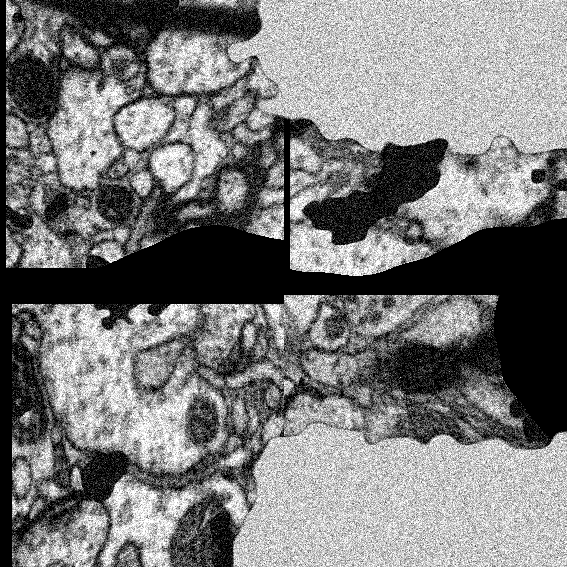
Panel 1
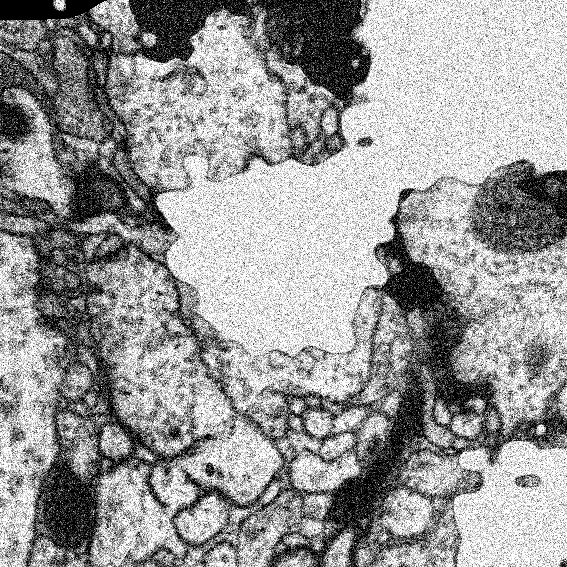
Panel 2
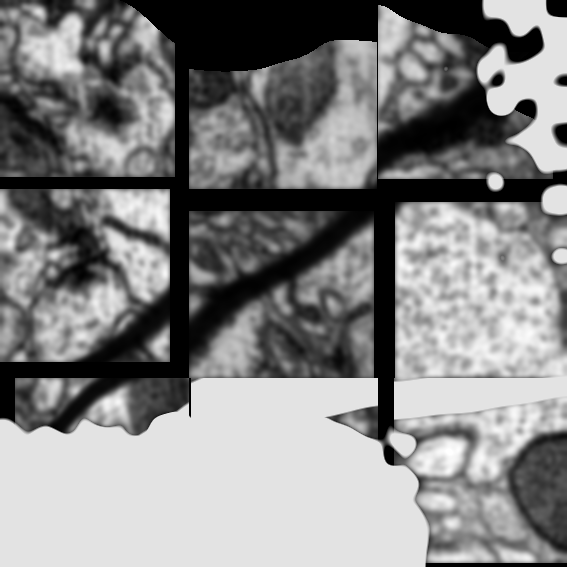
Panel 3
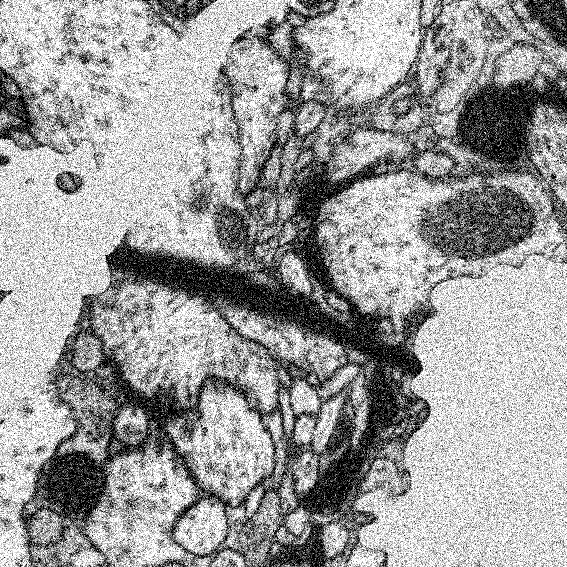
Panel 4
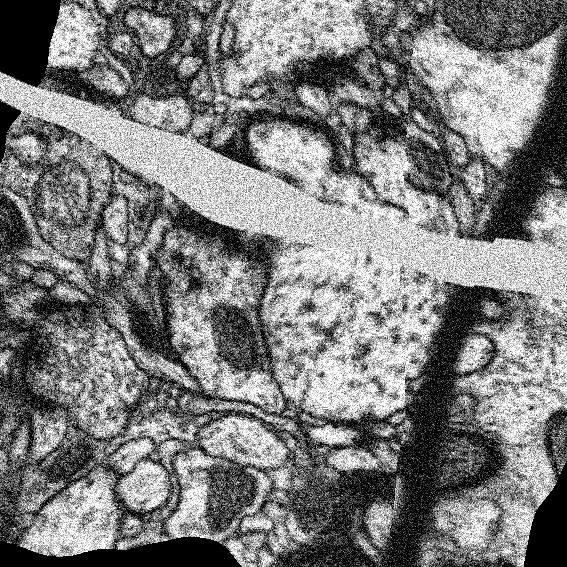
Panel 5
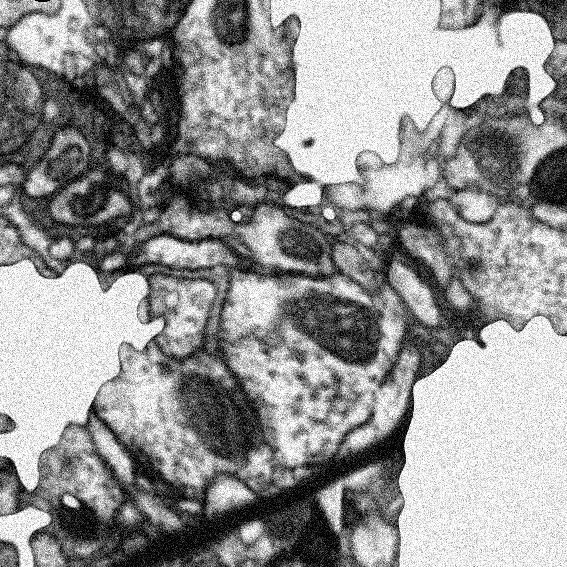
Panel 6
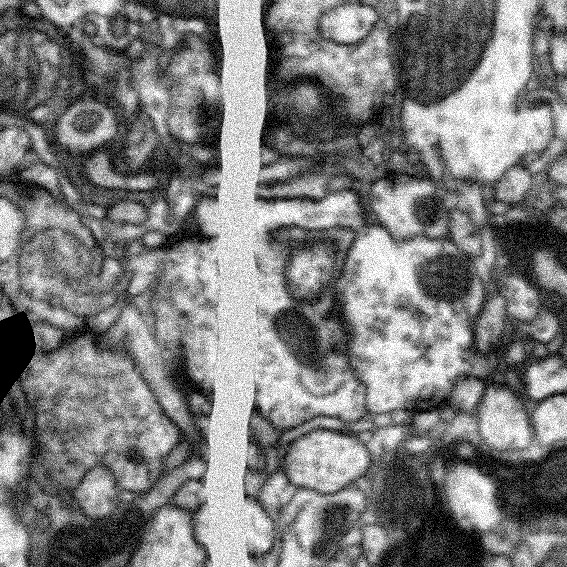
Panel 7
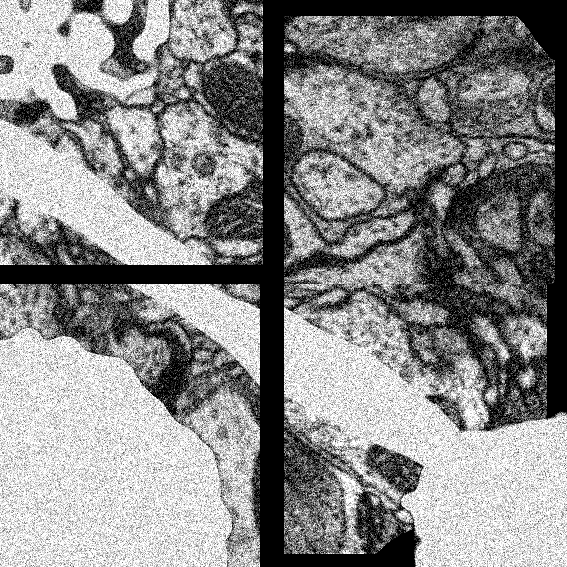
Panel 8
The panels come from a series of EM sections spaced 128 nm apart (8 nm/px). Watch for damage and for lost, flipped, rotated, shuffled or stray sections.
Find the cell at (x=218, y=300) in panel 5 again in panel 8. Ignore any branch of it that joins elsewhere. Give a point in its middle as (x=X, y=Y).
(x=290, y=104)

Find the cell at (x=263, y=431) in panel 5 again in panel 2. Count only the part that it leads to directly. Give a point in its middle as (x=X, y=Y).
(x=230, y=456)

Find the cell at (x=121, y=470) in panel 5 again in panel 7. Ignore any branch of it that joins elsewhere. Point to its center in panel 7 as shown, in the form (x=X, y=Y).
(x=192, y=495)

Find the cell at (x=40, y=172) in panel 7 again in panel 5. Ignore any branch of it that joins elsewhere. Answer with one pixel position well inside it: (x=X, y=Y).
(x=102, y=79)

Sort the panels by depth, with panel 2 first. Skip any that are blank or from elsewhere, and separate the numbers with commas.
2, 4, 1, 3, 8, 6, 7, 5

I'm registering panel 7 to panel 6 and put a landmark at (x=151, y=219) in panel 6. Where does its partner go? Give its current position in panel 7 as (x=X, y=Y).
(x=200, y=178)

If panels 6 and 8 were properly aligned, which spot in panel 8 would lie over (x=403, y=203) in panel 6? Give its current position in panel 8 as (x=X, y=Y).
(x=180, y=414)

